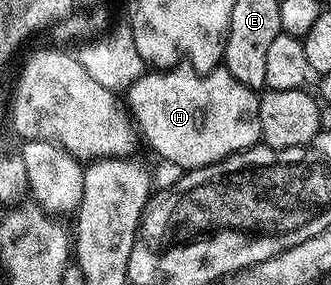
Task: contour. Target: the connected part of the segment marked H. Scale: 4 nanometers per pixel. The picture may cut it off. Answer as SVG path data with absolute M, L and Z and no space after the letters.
M174 67L164 71L149 71L127 91L127 107L140 134L165 161L188 171L214 165L233 153L241 153L261 141L259 123L260 96L248 89L235 75L218 67L209 73L197 73L192 67Z

